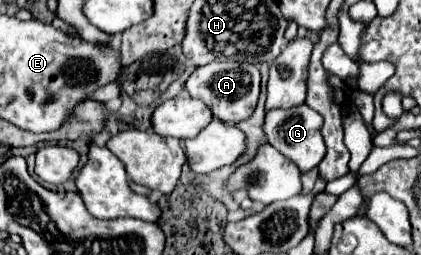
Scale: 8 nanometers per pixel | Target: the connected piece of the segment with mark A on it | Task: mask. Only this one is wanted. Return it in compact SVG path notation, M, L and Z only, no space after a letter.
M212 61L208 65L198 67L190 79L186 81L186 91L190 97L200 97L214 113L214 117L226 123L240 123L250 117L260 95L260 71L252 63L236 63L236 61Z

